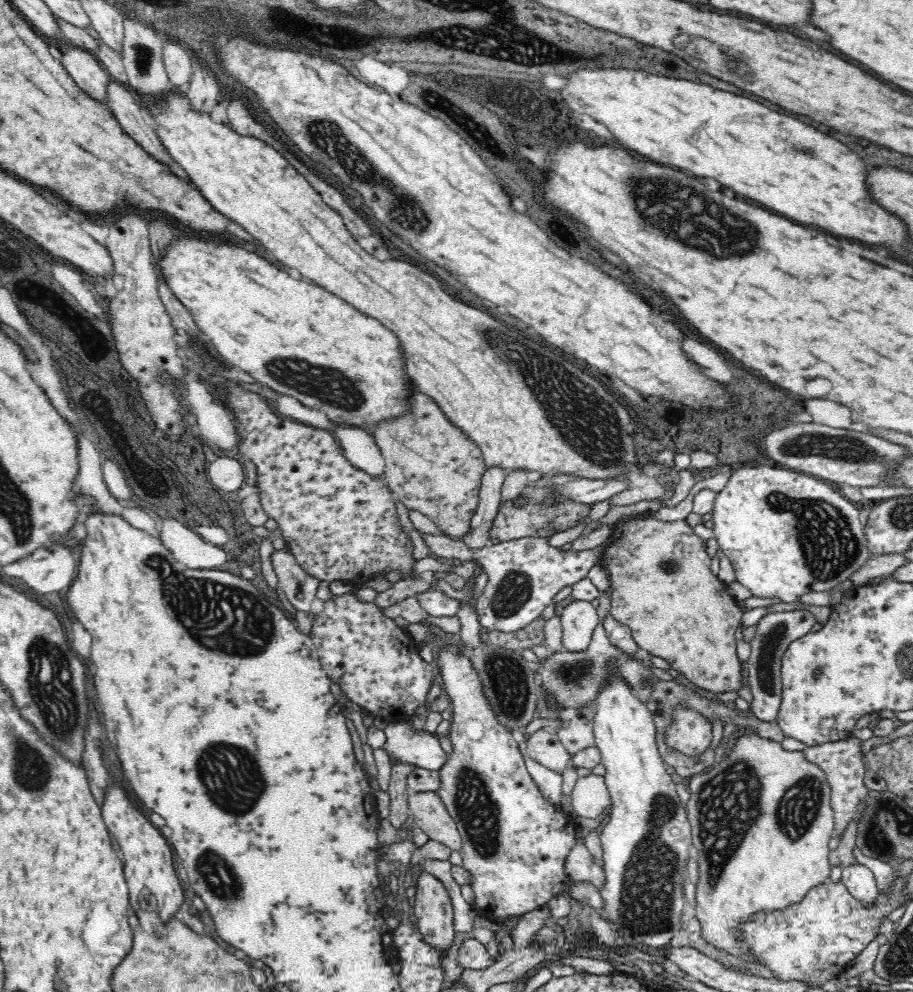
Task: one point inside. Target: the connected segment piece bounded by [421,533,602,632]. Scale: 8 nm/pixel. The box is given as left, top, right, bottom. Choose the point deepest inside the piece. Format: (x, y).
(524, 575)

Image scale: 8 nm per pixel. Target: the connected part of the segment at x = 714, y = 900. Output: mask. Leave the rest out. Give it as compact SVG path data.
M744 734L740 738L736 738L733 742L732 750L728 750L726 758L723 758L718 766L710 768L708 772L694 773L690 778L685 781L690 798L688 798L688 817L691 821L691 832L693 835L693 849L697 859L699 868L699 878L696 883L696 912L695 916L701 924L702 938L714 947L726 950L734 955L740 955L742 959L754 962L754 956L745 954L745 948L741 943L736 941L736 926L744 924L750 920L752 913L760 909L777 909L782 908L804 898L809 888L816 886L818 883L828 879L832 867L830 866L830 848L828 842L834 837L835 834L835 810L832 805L832 788L830 781L828 781L828 773L816 764L816 761L806 759L804 751L790 751L786 750L780 742L774 742L770 738L762 738L758 734Z

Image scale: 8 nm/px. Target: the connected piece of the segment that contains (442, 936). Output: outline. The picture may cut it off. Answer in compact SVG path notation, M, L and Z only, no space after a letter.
M422 870L416 882L414 912L418 930L433 948L448 950L455 939L453 906L444 883Z

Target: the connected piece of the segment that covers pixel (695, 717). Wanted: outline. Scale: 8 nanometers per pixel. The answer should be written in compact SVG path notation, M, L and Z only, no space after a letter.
M678 710L676 722L668 728L668 743L688 754L702 752L712 740L712 724L708 724L697 712Z

